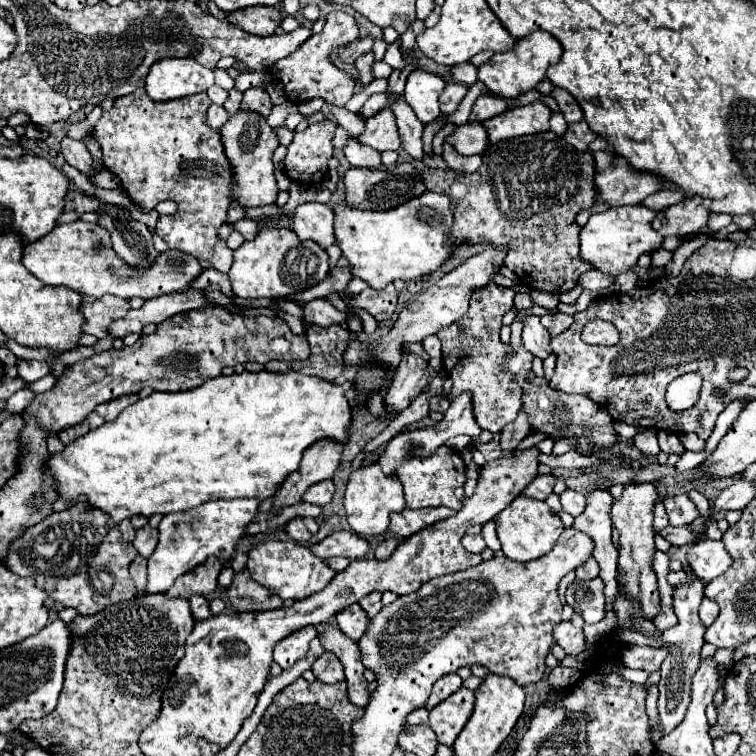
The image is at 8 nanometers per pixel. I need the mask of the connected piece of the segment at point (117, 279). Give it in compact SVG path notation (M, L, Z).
M83 221L59 225L47 233L47 237L41 237L39 241L27 245L23 251L23 265L47 285L65 285L77 293L97 299L107 293L125 299L131 299L135 295L151 299L163 293L183 291L201 273L201 265L193 255L185 255L175 249L157 255L157 263L149 269L133 269L117 257L105 229L101 229L97 223Z

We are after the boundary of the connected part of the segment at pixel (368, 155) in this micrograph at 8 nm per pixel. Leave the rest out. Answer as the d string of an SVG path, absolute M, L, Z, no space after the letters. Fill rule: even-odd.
M349 139L345 145L345 157L353 167L367 167L367 169L379 169L383 167L381 163L381 153L361 145L355 139Z

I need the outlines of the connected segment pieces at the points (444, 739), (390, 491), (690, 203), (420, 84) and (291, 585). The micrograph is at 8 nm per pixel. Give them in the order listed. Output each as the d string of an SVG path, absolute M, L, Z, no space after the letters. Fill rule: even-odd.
M461 687L451 697L441 701L435 709L431 709L429 727L437 733L437 741L441 745L451 747L465 723L473 713L475 693L467 687Z
M377 463L369 467L359 467L351 473L345 491L345 513L351 529L359 535L383 535L389 527L389 515L401 513L405 509L403 485L397 475L385 475Z
M695 195L695 197L685 197L683 201L665 207L663 209L663 217L655 217L655 221L651 225L655 225L655 229L659 229L659 233L663 233L663 237L679 237L679 235L687 235L693 231L699 231L703 227L707 227L707 219L709 219L709 203L707 199Z
M415 69L405 85L405 101L415 111L417 119L427 125L429 121L435 121L439 111L439 95L445 89L445 81L433 73L427 73L423 69Z
M269 539L269 541L263 541L255 547L251 547L249 559L247 559L247 569L249 569L253 581L267 587L281 599L295 599L295 601L305 599L313 593L319 593L321 589L325 589L325 585L335 575L335 571L327 565L327 561L315 557L307 547L299 545L293 539L285 539L285 541Z

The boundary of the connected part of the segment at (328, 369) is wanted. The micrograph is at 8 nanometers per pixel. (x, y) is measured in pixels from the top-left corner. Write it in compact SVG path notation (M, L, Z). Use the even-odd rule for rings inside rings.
M339 325L329 327L307 327L307 341L311 345L311 355L305 361L269 361L267 371L299 371L303 375L319 377L323 381L333 381L343 371L343 353L349 345L349 331Z

